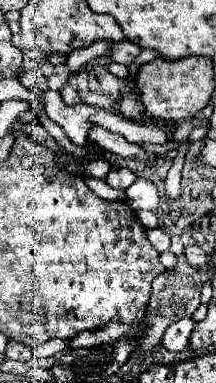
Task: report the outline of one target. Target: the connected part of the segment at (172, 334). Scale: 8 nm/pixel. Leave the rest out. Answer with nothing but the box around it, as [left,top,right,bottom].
[162,317,196,351]

